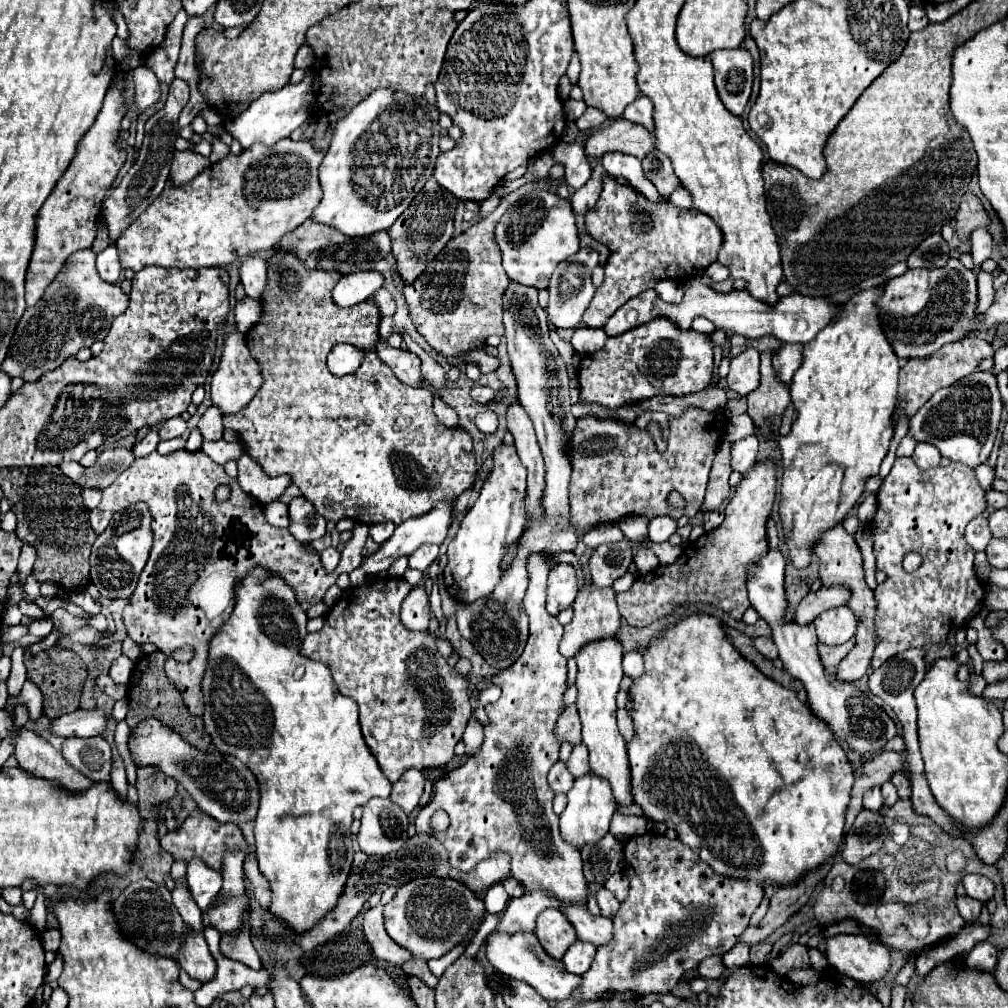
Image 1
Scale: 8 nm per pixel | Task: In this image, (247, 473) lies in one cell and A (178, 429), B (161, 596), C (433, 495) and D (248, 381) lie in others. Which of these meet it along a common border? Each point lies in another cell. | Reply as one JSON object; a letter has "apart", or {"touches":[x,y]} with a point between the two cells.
{"A":"apart","B":{"touches":[248,493]},"C":{"touches":[264,471]},"D":"apart"}

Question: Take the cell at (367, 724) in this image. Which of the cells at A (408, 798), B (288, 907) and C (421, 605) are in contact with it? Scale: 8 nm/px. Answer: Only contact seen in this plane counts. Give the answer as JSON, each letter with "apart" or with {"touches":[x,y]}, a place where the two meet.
{"A":{"touches":[405,771]},"B":{"touches":[351,699]},"C":{"touches":[401,620]}}

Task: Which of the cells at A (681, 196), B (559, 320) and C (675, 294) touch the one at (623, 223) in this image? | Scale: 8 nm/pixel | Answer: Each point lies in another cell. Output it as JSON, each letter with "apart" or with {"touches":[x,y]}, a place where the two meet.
{"A":{"touches":[678,205]},"B":{"touches":[589,303]},"C":{"touches":[666,279]}}

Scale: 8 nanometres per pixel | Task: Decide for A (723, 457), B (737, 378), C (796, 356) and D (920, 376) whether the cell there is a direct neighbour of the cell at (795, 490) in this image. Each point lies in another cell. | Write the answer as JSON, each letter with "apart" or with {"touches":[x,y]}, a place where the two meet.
{"A":"apart","B":"apart","C":{"touches":[800,364]},"D":{"touches":[898,383]}}

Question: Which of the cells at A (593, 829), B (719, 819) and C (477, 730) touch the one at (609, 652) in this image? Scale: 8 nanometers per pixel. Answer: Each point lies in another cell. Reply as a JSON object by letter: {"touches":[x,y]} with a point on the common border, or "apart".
{"A":{"touches":[608,784]},"B":{"touches":[630,772]},"C":"apart"}

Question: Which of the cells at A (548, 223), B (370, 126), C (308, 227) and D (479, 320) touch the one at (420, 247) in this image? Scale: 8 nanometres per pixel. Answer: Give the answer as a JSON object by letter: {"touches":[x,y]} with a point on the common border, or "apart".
{"A":"apart","B":{"touches":[409,204]},"C":{"touches":[390,241]},"D":{"touches":[427,263]}}

